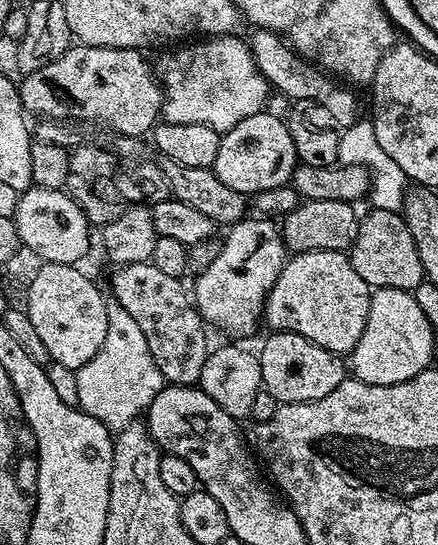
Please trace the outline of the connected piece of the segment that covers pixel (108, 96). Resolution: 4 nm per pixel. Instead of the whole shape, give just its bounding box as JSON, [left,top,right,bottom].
[19,44,164,138]

